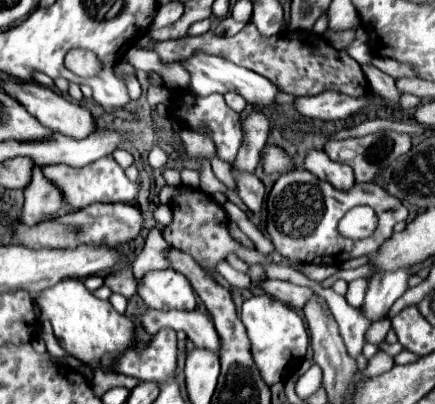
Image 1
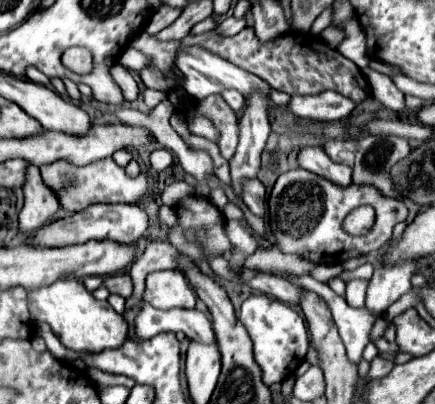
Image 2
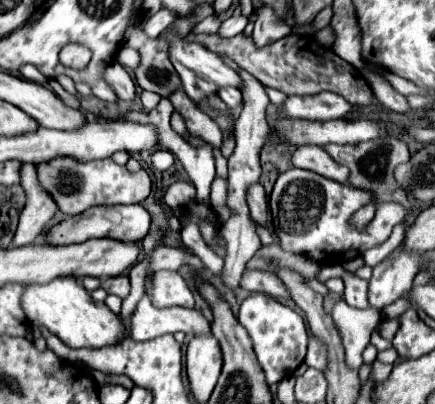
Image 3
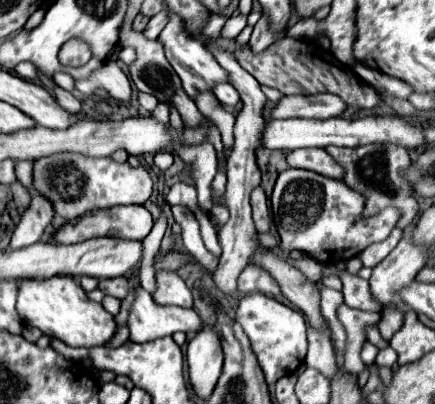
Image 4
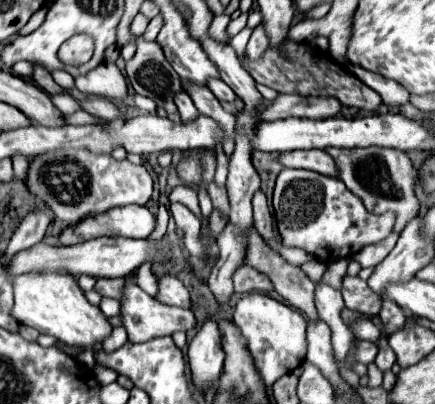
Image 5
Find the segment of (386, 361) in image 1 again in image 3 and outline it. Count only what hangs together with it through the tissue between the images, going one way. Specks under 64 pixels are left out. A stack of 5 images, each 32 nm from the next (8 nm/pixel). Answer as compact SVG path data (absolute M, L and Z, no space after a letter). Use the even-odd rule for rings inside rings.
M374 360L372 362L372 378L376 380L376 382L384 382L388 376L390 376L390 372L392 372L392 364L384 364L384 362L380 362L380 360Z

